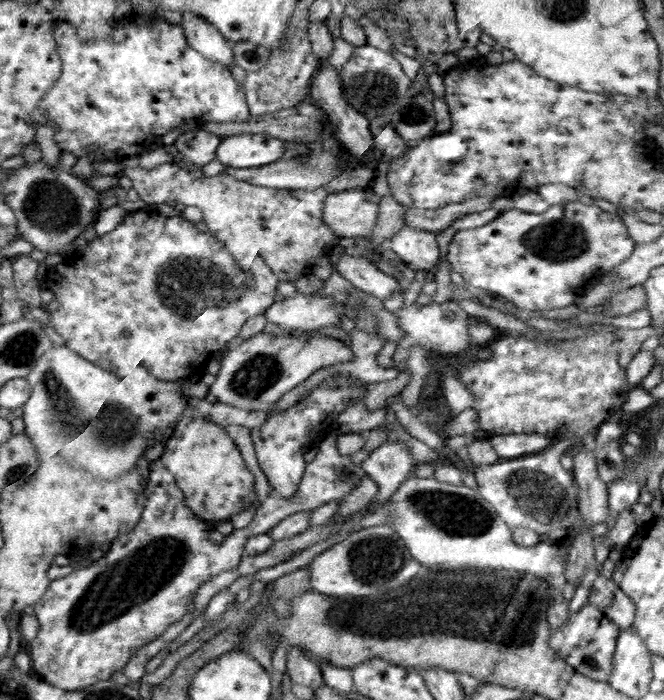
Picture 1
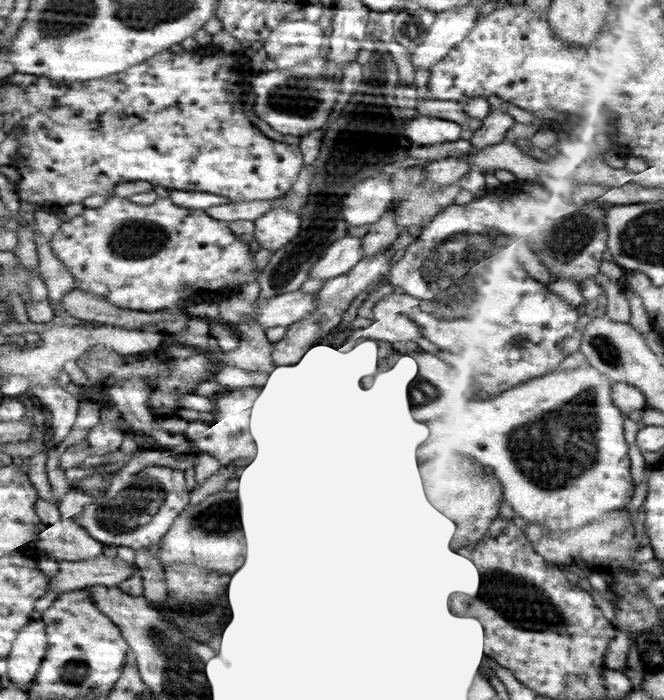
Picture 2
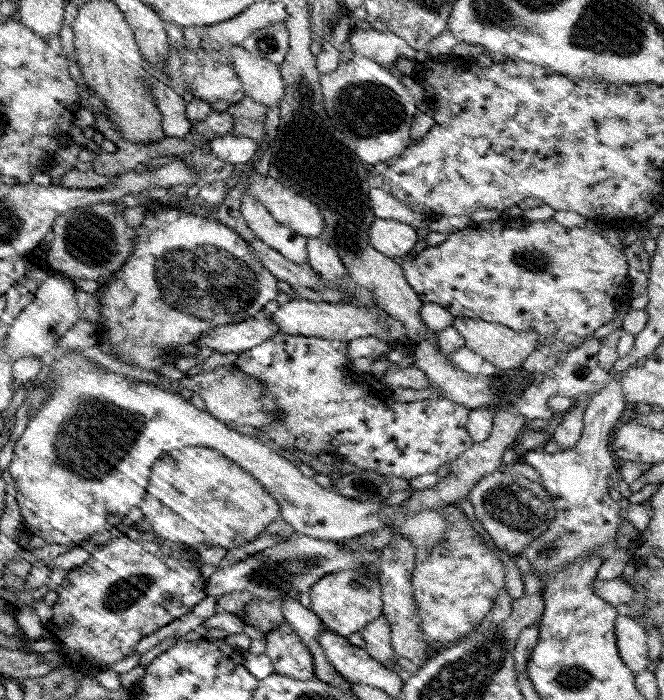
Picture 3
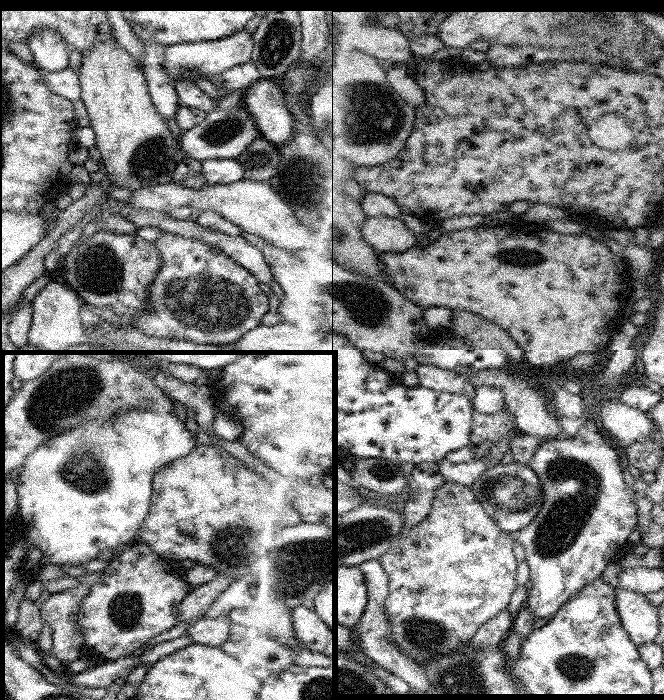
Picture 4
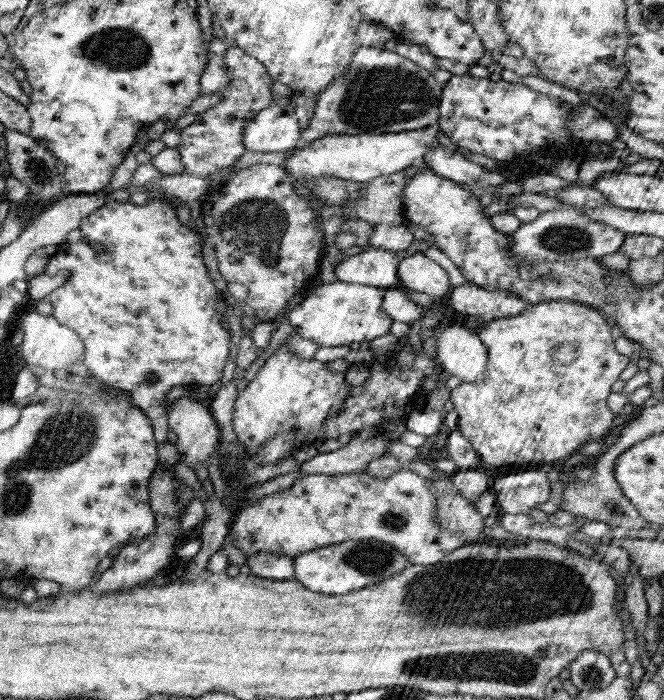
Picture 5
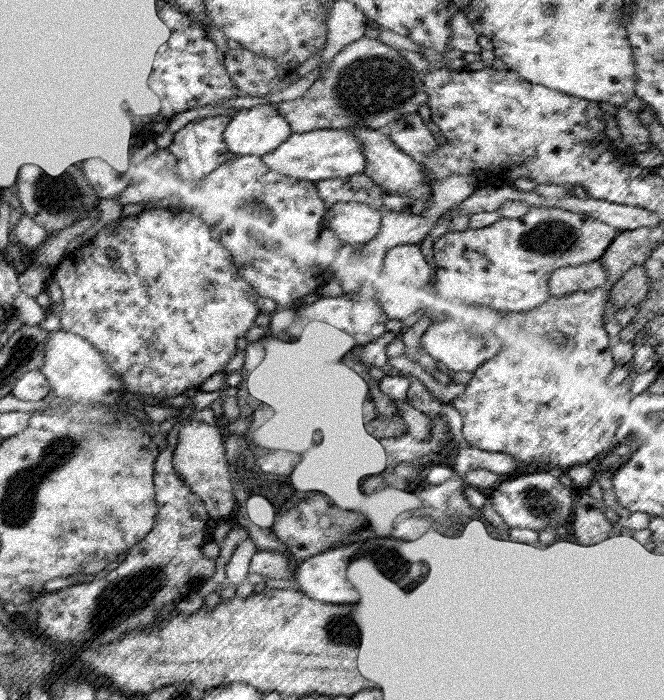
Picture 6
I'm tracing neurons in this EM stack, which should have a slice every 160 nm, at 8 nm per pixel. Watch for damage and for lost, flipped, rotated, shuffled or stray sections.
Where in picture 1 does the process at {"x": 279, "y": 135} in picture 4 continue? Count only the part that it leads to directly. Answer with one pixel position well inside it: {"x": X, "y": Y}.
{"x": 205, "y": 39}

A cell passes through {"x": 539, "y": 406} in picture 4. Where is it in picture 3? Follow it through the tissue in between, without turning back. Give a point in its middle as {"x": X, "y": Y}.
{"x": 309, "y": 156}

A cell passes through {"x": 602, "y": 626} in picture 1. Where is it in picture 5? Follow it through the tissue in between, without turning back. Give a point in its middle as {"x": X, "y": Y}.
{"x": 590, "y": 672}

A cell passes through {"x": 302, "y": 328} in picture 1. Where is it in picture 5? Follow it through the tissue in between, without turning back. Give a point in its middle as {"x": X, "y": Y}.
{"x": 332, "y": 315}

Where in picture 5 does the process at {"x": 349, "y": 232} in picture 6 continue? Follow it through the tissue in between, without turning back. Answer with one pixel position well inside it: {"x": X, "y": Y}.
{"x": 395, "y": 239}

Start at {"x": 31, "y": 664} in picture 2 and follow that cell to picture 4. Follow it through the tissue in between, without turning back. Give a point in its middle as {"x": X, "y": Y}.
{"x": 638, "y": 618}

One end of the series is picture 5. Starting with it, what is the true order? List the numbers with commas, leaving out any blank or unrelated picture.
5, 6, 1, 2, 3, 4

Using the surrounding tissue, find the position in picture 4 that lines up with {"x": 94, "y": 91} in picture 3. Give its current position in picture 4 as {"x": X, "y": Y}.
{"x": 94, "y": 110}

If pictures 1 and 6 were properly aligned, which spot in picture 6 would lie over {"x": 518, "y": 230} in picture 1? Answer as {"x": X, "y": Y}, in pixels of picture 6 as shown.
{"x": 501, "y": 233}

